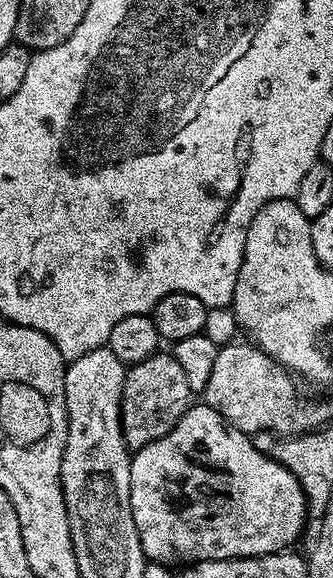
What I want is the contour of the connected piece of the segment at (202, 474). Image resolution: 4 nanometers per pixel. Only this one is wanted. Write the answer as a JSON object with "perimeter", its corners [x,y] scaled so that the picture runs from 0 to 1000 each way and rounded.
{"perimeter":[[[592,696],[571,704],[565,713],[550,716],[550,723],[517,744],[489,758],[477,758],[465,765],[453,765],[435,775],[414,775],[396,784],[393,801],[399,806],[399,875],[402,881],[459,879],[459,901],[450,903],[447,913],[459,920],[495,920],[508,912],[520,912],[520,922],[508,927],[508,948],[544,969],[568,969],[556,972],[589,972],[598,969],[703,969],[721,962],[799,962],[817,955],[853,955],[877,950],[880,941],[904,927],[904,919],[916,913],[916,900],[922,901],[922,870],[913,849],[904,846],[901,834],[865,817],[817,787],[781,782],[766,770],[757,768],[751,756],[739,749],[724,747],[673,727],[664,718],[625,699]]]}

